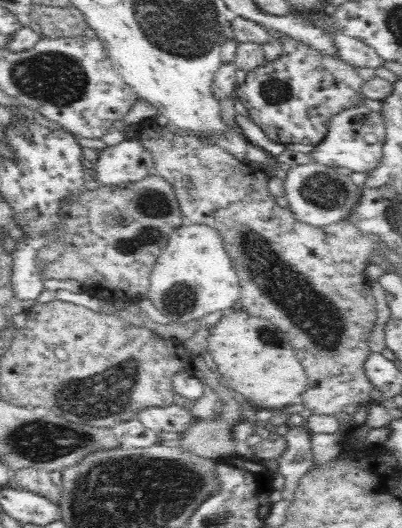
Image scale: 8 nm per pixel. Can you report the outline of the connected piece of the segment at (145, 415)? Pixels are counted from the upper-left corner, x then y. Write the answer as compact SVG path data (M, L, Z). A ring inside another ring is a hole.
M177 403L166 407L151 407L140 410L135 418L156 433L176 432L181 434L196 421L191 410Z

